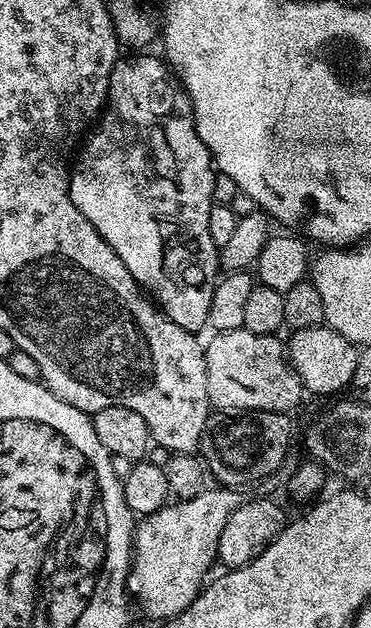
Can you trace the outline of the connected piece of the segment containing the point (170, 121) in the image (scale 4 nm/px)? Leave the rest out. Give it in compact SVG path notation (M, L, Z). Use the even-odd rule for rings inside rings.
M123 55L116 61L113 71L109 75L107 103L101 110L97 124L90 130L86 140L82 142L77 156L70 166L69 195L73 199L73 207L77 207L77 211L81 211L81 215L85 215L85 219L89 219L89 223L93 223L93 227L97 227L97 235L101 235L101 239L105 239L105 243L109 243L109 247L113 247L113 251L117 251L117 259L121 259L121 263L125 263L125 271L129 271L129 275L133 275L139 288L150 294L156 306L162 309L166 317L173 319L173 323L177 323L177 327L198 334L199 328L204 328L207 325L209 303L213 303L215 283L221 273L219 250L215 248L213 235L209 235L209 211L213 204L213 183L217 173L213 168L211 153L205 147L205 143L201 143L201 135L197 135L195 130L195 115L191 112L191 100L187 98L183 86L173 76L170 65L158 56L156 56L157 58L143 56L147 55Z

